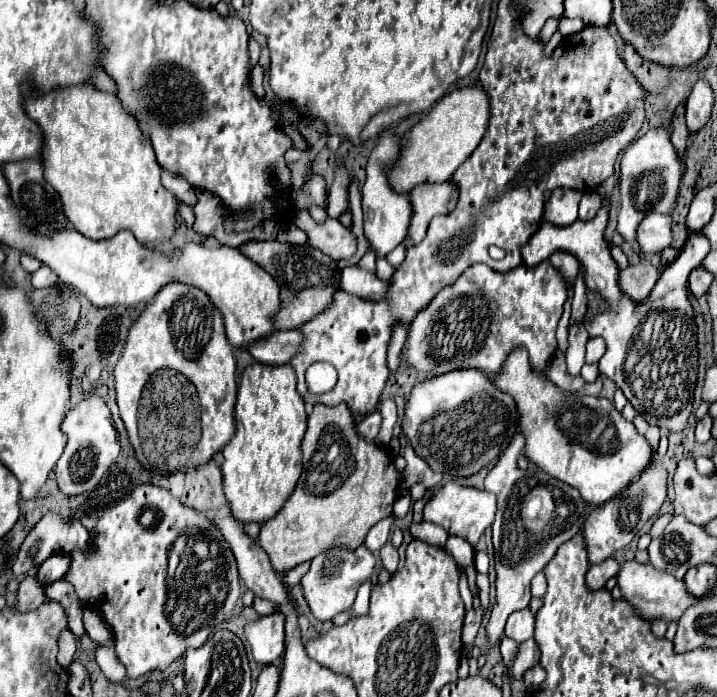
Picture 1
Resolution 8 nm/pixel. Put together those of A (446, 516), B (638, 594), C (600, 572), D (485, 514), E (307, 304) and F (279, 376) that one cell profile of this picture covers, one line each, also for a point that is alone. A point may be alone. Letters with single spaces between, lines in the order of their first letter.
A D
B
C
E
F

